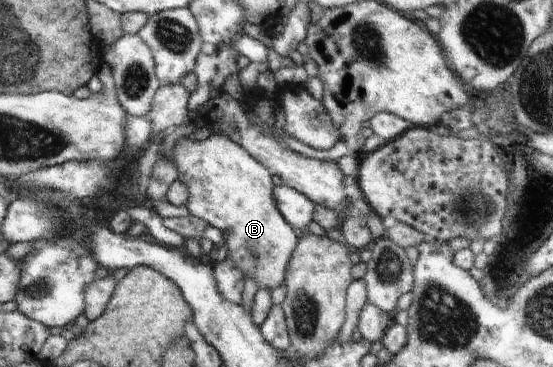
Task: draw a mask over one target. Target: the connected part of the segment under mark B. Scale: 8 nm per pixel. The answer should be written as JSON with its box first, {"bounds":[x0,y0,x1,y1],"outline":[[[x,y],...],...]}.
{"bounds":[173,133,300,291],"outline":[[[222,133],[204,141],[180,141],[173,157],[178,165],[177,179],[188,185],[188,211],[212,227],[228,227],[224,231],[228,233],[228,257],[242,277],[251,277],[258,289],[268,287],[273,291],[282,285],[300,240],[274,203],[272,175],[244,147]]]}

